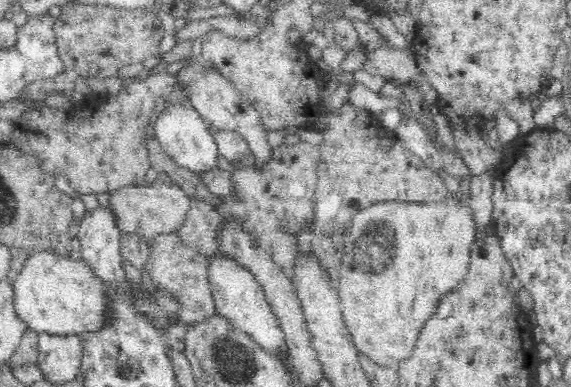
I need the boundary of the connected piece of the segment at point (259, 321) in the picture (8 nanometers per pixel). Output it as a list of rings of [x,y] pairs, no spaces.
[[[222,250],[205,257],[208,257],[208,280],[218,317],[226,318],[232,327],[247,332],[254,341],[268,349],[272,356],[286,359],[288,352],[283,332],[254,273]]]

